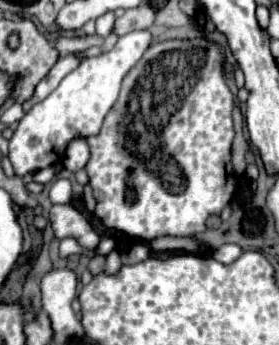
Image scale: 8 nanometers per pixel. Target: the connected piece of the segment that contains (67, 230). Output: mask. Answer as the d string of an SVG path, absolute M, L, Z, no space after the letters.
M52 206L50 222L56 238L74 236L84 248L96 248L101 237L74 206Z

